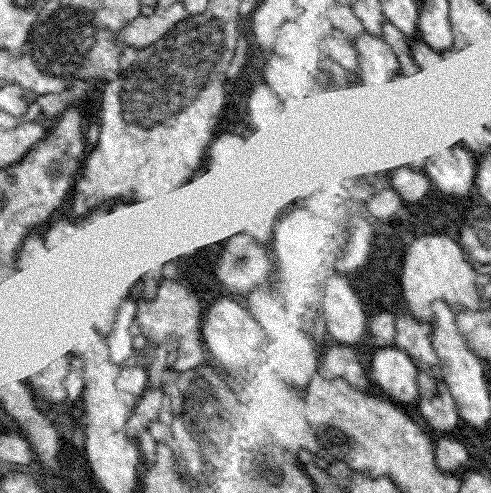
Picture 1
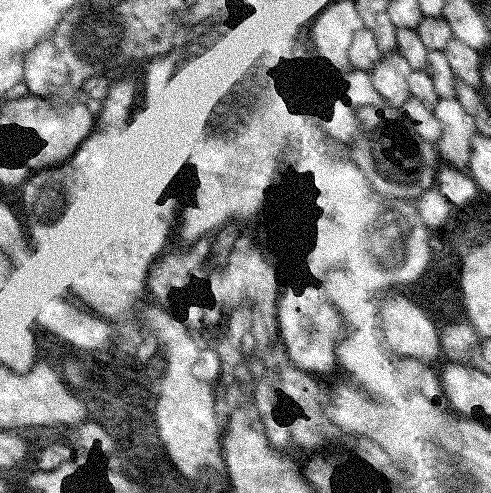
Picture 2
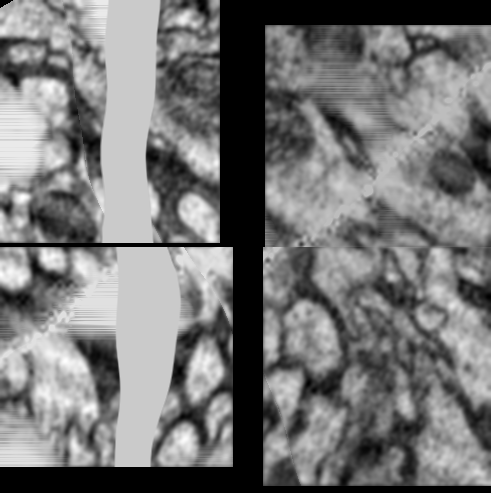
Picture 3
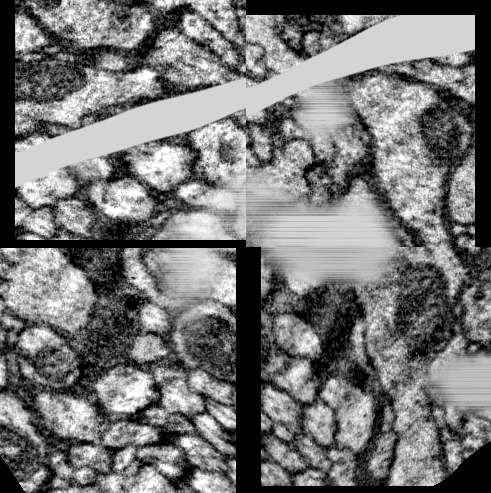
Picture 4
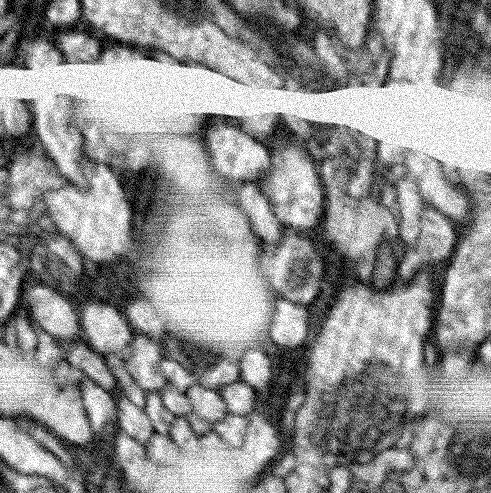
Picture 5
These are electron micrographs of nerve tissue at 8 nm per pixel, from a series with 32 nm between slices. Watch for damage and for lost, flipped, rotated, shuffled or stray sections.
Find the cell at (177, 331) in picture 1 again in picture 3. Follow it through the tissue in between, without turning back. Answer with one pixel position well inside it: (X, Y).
(339, 270)

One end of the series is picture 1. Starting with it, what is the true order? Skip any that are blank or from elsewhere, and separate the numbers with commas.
1, 5, 3, 2, 4

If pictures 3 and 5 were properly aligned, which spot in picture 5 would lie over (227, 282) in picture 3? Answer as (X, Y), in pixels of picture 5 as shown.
(262, 249)

